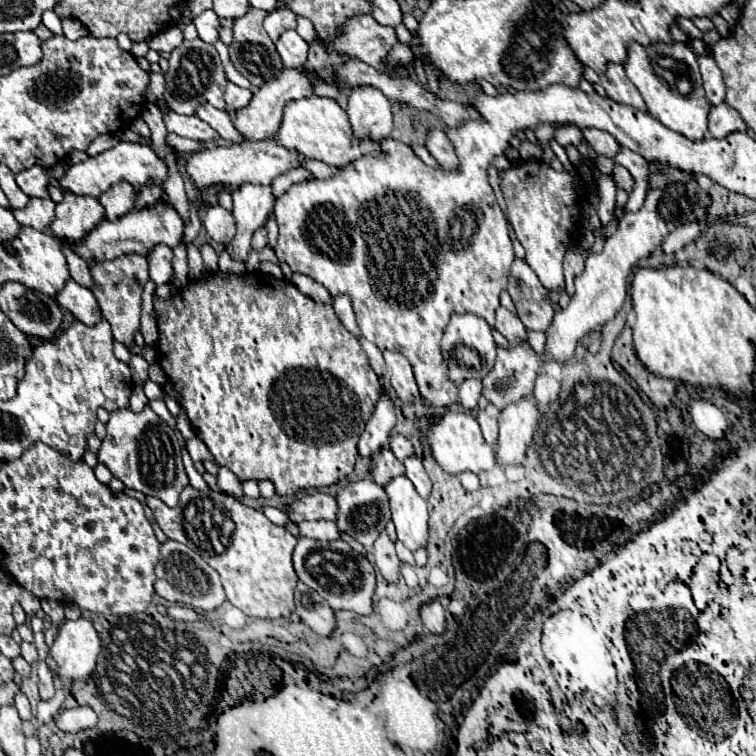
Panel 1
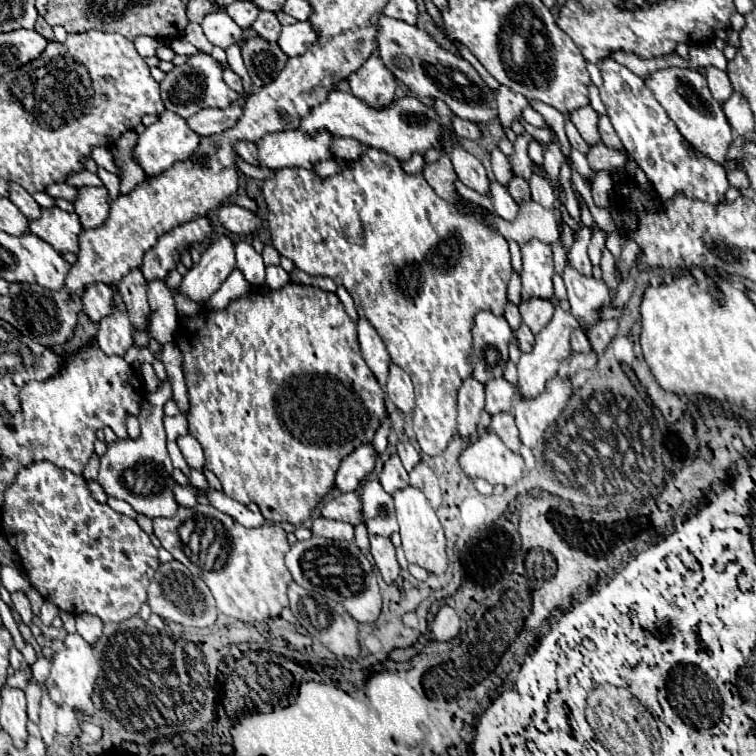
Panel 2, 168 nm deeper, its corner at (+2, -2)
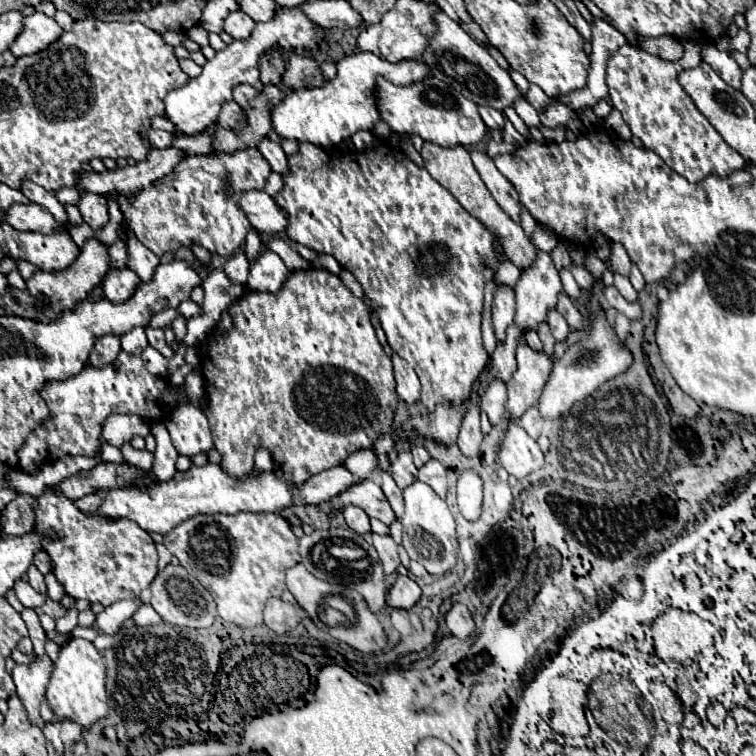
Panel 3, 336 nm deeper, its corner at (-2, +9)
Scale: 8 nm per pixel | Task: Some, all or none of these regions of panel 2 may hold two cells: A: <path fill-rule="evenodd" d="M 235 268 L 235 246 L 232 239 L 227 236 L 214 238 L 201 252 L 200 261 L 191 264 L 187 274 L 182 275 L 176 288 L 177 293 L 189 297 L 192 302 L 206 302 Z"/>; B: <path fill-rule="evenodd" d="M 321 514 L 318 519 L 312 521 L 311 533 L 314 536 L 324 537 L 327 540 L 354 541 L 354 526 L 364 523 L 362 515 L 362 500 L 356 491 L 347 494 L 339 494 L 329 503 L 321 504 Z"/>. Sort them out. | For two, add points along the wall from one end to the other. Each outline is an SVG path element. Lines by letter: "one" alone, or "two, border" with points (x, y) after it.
A: one
B: two, border (322, 516), (343, 520), (354, 525)

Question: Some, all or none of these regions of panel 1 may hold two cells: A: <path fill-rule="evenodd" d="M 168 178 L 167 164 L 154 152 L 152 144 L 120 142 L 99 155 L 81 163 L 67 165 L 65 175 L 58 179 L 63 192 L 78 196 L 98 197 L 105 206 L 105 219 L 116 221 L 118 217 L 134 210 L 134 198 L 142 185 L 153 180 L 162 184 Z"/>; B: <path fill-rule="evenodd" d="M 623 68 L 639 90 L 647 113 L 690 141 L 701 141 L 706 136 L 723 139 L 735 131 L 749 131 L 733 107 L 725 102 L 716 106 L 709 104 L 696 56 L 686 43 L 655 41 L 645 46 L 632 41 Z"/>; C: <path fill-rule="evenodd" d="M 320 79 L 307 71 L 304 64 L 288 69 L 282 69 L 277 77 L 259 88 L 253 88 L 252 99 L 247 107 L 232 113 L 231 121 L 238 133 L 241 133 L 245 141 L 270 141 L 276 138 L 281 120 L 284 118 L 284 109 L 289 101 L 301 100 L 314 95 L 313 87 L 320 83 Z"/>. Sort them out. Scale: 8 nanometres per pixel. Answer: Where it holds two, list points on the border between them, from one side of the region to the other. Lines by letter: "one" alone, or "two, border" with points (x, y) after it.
A: two, border (135, 192), (126, 180), (121, 180), (107, 188), (98, 197)
B: two, border (712, 106), (707, 113), (708, 135)
C: one

